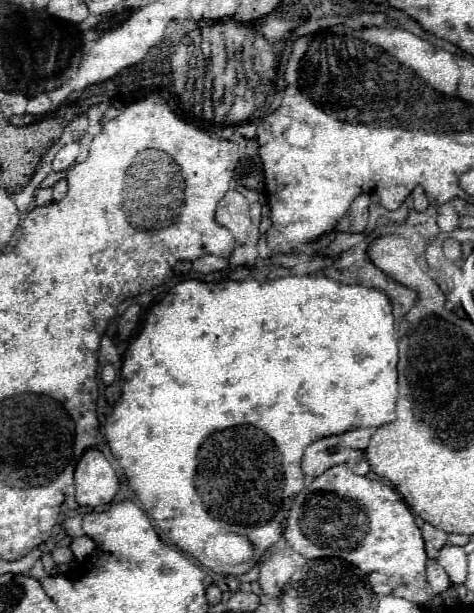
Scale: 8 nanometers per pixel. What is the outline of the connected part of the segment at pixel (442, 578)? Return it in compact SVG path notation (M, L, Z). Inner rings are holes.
M429 561L427 565L427 583L431 585L433 593L443 593L451 583L445 569L437 561Z

